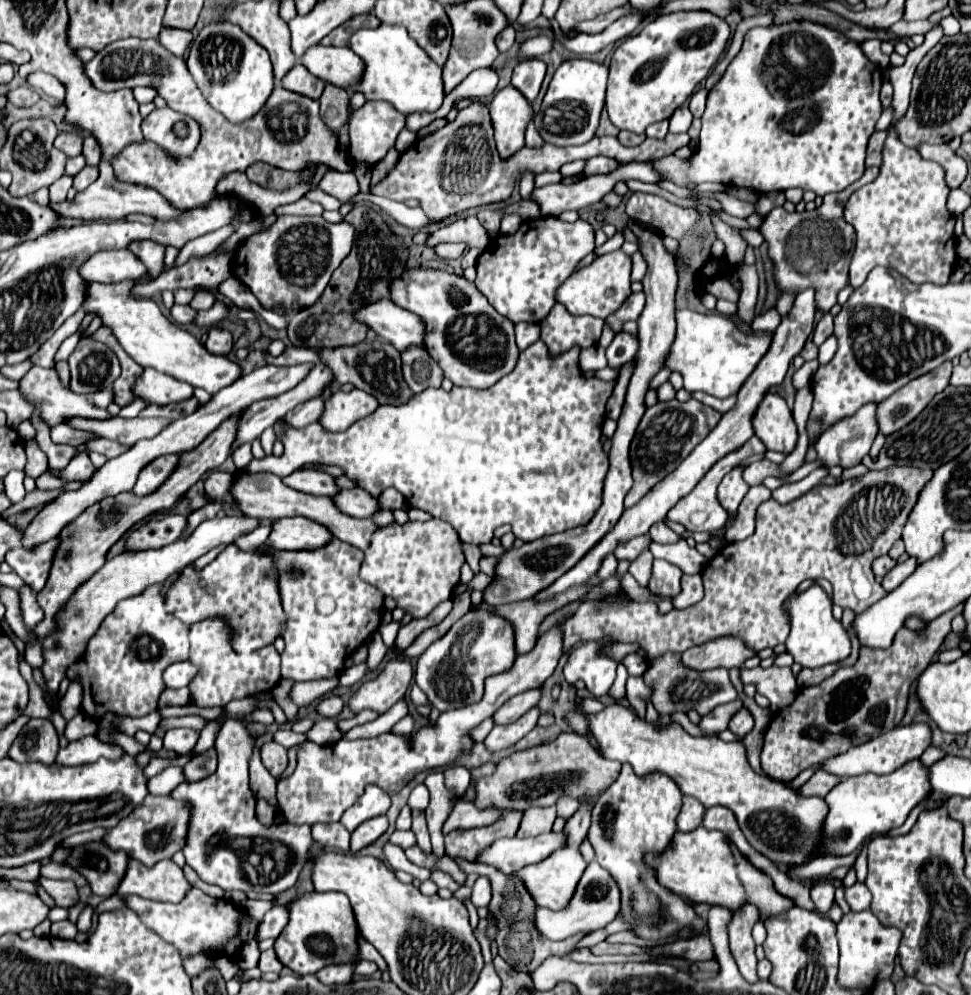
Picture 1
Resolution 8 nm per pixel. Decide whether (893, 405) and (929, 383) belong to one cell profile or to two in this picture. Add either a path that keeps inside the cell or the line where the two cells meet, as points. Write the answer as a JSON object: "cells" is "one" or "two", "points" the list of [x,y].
{"cells":"one","points":[[911,392]]}

